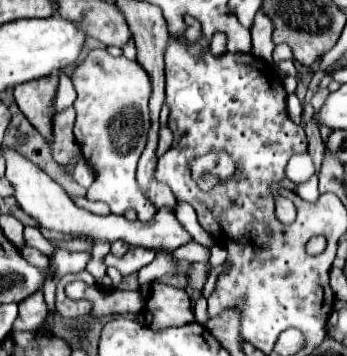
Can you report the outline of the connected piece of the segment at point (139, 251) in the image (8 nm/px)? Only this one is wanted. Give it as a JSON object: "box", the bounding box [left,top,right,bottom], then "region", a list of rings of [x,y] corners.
{"box":[105,246,155,276],"region":[[[129,246],[127,254],[123,258],[115,258],[111,254],[105,256],[105,264],[107,266],[115,266],[121,276],[127,276],[127,274],[133,274],[137,270],[141,270],[145,264],[153,262],[153,256],[155,252],[151,248],[141,248],[141,246]]]}

